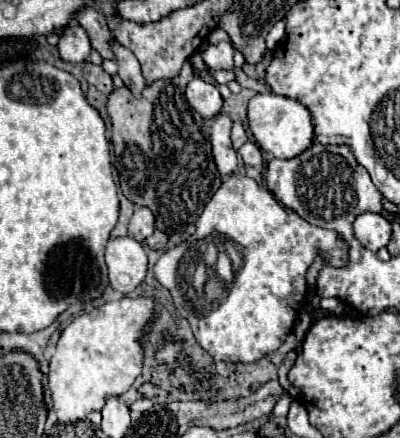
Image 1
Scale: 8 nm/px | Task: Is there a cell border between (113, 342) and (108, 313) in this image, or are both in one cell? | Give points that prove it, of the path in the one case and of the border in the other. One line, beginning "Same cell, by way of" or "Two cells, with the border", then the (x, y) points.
Same cell, by way of (110, 328)

